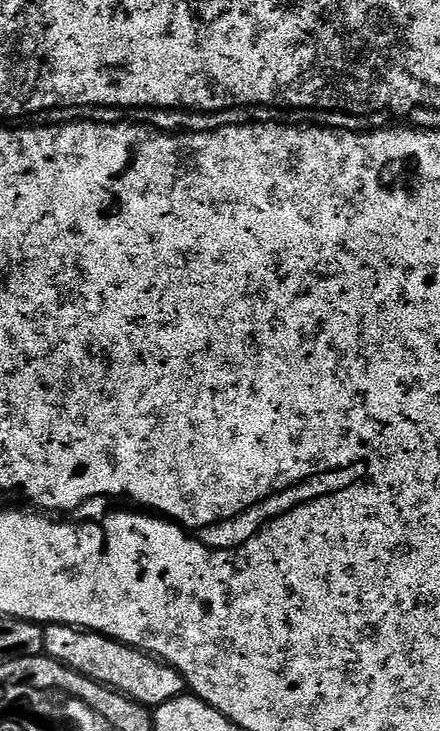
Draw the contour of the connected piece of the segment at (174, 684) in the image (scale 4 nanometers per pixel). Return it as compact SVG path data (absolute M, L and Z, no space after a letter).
M69 624L47 625L44 630L44 655L70 666L70 670L78 670L78 674L86 674L86 678L94 678L94 682L102 682L107 688L113 688L123 696L129 696L131 700L150 710L177 700L186 692L182 674L178 674L178 670L174 670L163 660L157 660L155 656L103 636L101 632L89 632L87 628L75 628Z

